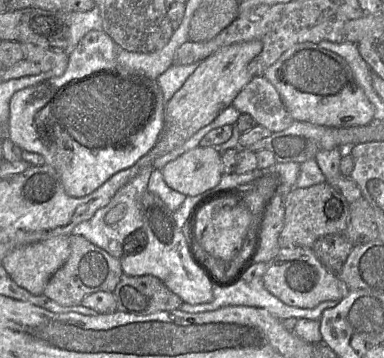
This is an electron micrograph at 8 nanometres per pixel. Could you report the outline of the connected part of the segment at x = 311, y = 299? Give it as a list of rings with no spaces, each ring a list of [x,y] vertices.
[[[309,247],[281,248],[280,253],[267,263],[262,279],[272,295],[286,305],[298,308],[310,309],[324,301],[341,300],[347,292],[338,275],[329,271]]]

